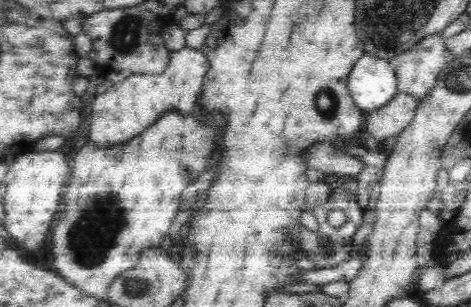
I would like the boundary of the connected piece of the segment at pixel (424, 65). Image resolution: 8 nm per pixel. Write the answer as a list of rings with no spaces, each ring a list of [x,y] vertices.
[[[440,33],[427,35],[411,50],[388,60],[397,78],[399,94],[411,94],[419,102],[427,98],[441,70],[453,60]]]

